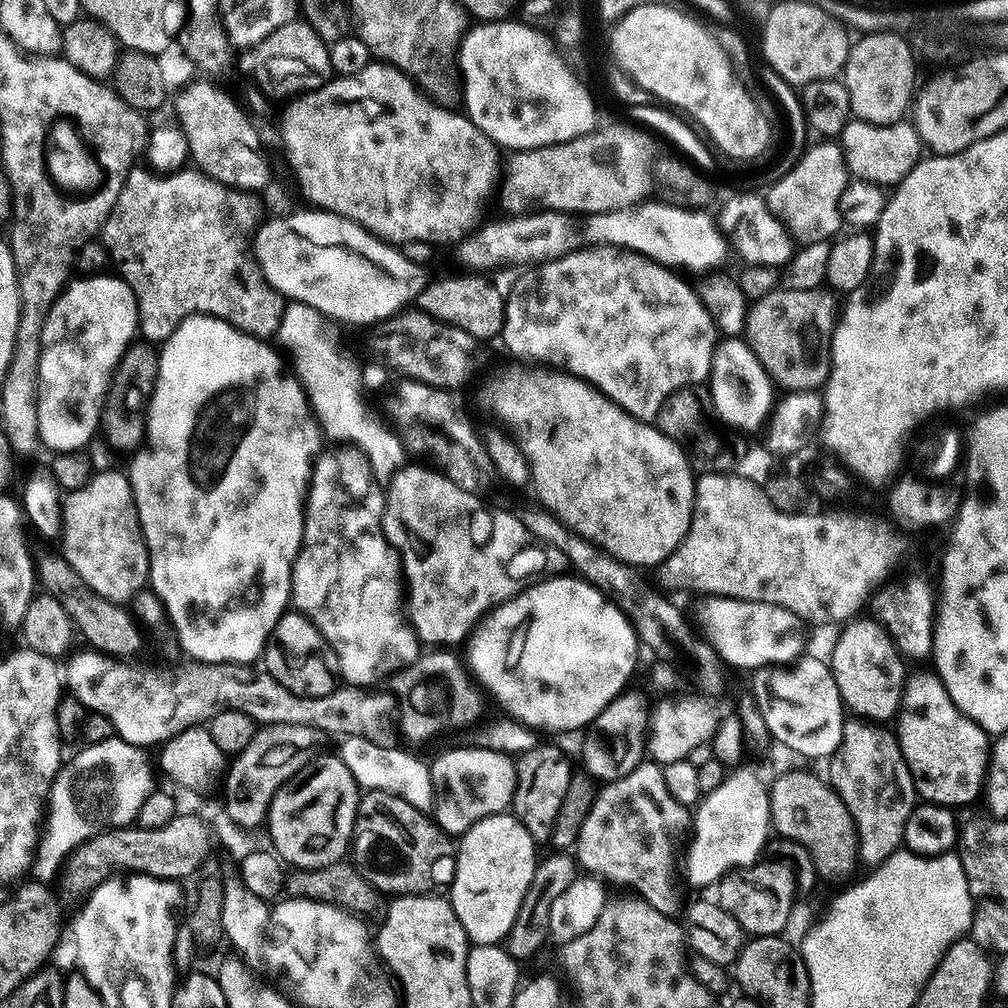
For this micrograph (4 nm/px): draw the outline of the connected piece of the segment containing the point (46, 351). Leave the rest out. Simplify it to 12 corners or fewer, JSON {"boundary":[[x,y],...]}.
{"boundary":[[119,275],[65,284],[42,326],[40,444],[87,449],[138,336]]}

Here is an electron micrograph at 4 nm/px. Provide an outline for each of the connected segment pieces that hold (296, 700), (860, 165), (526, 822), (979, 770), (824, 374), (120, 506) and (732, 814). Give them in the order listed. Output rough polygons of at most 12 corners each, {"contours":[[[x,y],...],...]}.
{"contours":[[[95,650],[62,676],[151,748],[233,708],[391,745],[396,697],[306,698],[252,664],[139,668]],[[853,118],[838,143],[849,177],[899,184],[922,159],[908,122]],[[562,749],[519,753],[511,815],[548,842],[574,775]],[[935,671],[904,682],[894,735],[917,797],[981,795],[990,736]],[[780,286],[748,341],[777,389],[823,389],[838,300]],[[123,471],[63,497],[58,543],[90,590],[123,605],[146,588]],[[740,766],[695,805],[688,868],[715,885],[761,859],[769,795]]]}

